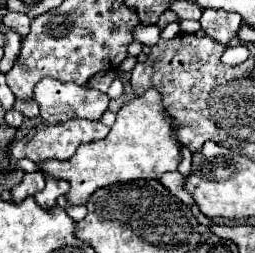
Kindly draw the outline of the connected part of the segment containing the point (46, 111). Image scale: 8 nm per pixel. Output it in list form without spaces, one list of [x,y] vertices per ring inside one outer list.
[[[49,77],[37,83],[33,99],[37,99],[41,117],[47,123],[63,123],[73,117],[97,121],[109,105],[109,97],[103,91],[79,87],[77,83],[63,83]]]

